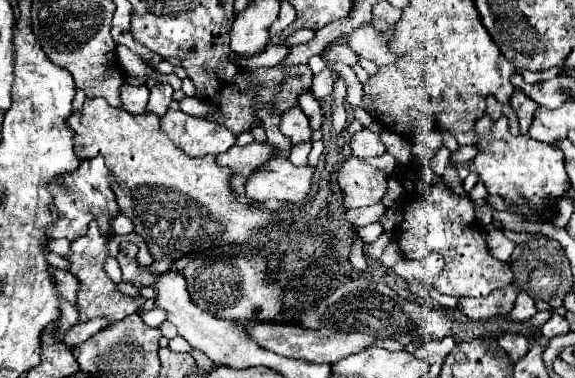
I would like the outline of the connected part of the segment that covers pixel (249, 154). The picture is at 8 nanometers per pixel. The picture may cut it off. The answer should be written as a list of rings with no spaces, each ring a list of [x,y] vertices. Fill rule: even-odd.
[[[252,141],[248,145],[242,147],[232,147],[226,153],[218,155],[216,161],[220,165],[228,165],[236,177],[232,177],[232,189],[236,195],[244,193],[244,181],[246,177],[250,177],[254,171],[258,171],[266,161],[270,161],[274,155],[274,149],[268,141],[260,143],[260,141]]]

